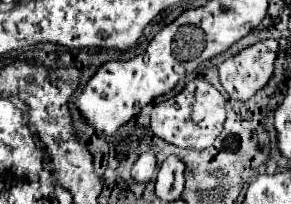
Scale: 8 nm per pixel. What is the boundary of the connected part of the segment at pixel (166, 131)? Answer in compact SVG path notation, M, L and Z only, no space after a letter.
M206 80L188 82L180 94L154 104L152 108L152 132L162 140L176 144L180 148L204 150L212 146L218 134L222 132L224 120L226 120L226 100Z

